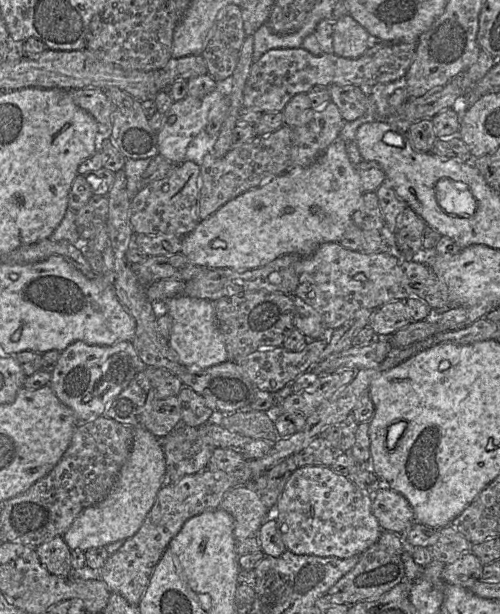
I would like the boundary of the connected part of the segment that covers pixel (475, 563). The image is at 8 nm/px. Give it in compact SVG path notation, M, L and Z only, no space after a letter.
M467 552L454 562L446 564L442 577L448 583L470 589L481 581L482 569L480 560L471 552Z

